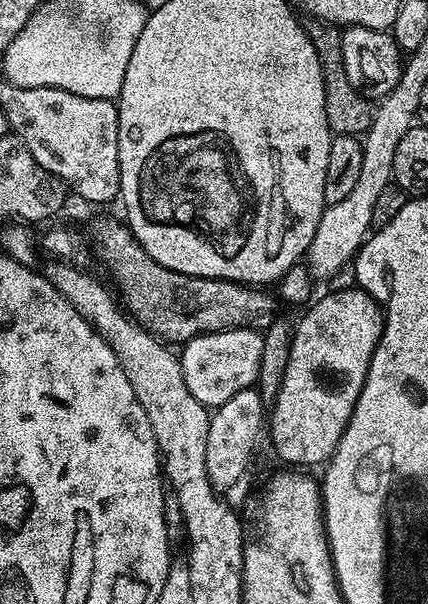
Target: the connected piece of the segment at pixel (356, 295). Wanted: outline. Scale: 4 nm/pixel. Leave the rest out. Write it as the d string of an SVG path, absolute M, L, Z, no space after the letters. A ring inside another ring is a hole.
M356 286L345 288L342 292L333 292L319 300L310 303L307 308L309 313L301 321L296 321L291 358L287 362L277 400L271 405L271 415L267 420L267 436L273 439L274 450L289 466L321 466L333 457L339 446L339 438L343 438L343 430L347 430L355 402L359 402L373 351L385 325L381 305Z

